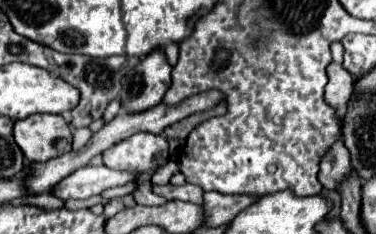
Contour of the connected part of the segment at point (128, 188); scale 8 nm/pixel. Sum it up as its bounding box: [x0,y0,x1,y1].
[101,179,137,199]

